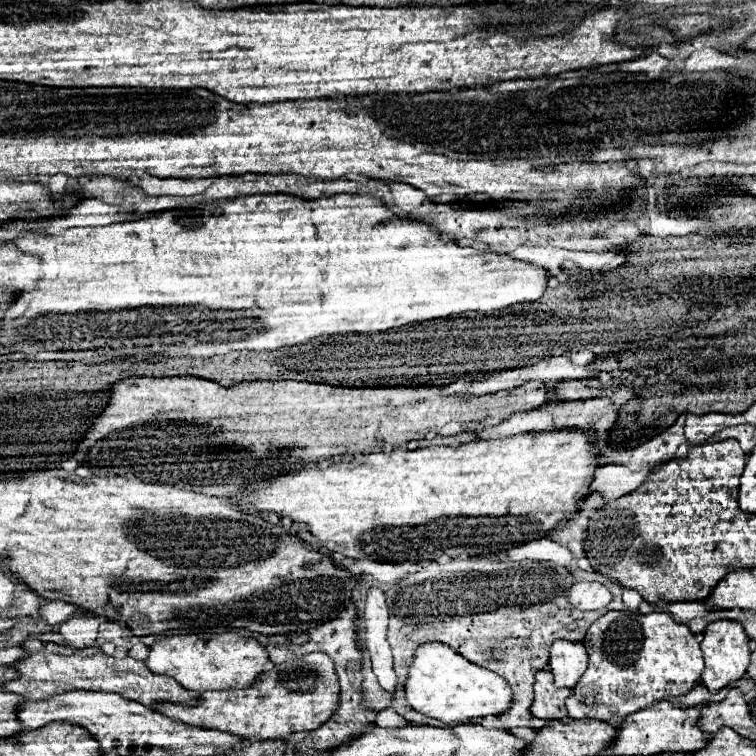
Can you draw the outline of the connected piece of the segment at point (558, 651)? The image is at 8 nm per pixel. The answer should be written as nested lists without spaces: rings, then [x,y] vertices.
[[[555,641],[551,647],[549,667],[555,675],[557,687],[575,687],[581,675],[587,671],[589,655],[583,643]]]

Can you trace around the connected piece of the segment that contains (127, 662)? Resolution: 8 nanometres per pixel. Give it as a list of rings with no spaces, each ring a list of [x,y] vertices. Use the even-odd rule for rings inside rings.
[[[47,643],[41,651],[37,653],[23,653],[23,659],[13,665],[19,673],[21,679],[7,683],[5,691],[13,691],[23,695],[25,699],[49,699],[51,695],[59,695],[65,691],[109,691],[109,693],[119,693],[125,699],[143,703],[147,707],[155,707],[157,703],[183,703],[183,705],[197,705],[201,695],[195,691],[185,689],[179,685],[175,679],[167,675],[155,675],[147,669],[145,661],[137,661],[131,657],[117,659],[105,655],[97,645],[87,647],[87,649],[73,649],[73,647],[63,647],[55,643]]]

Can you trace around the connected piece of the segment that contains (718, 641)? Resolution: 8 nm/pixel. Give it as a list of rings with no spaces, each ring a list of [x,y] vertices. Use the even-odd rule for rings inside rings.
[[[715,621],[709,623],[705,633],[703,633],[703,641],[701,641],[701,651],[705,655],[705,671],[703,671],[703,685],[711,691],[717,693],[723,687],[735,683],[737,679],[741,679],[749,667],[749,637],[743,629],[743,625],[739,621]]]

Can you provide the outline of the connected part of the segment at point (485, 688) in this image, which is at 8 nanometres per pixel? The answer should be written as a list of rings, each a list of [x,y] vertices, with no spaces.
[[[425,643],[417,649],[417,655],[413,657],[413,663],[409,667],[405,693],[407,703],[415,711],[441,719],[449,725],[467,723],[471,719],[487,715],[501,715],[509,711],[513,701],[513,691],[503,677],[467,661],[443,643]]]

